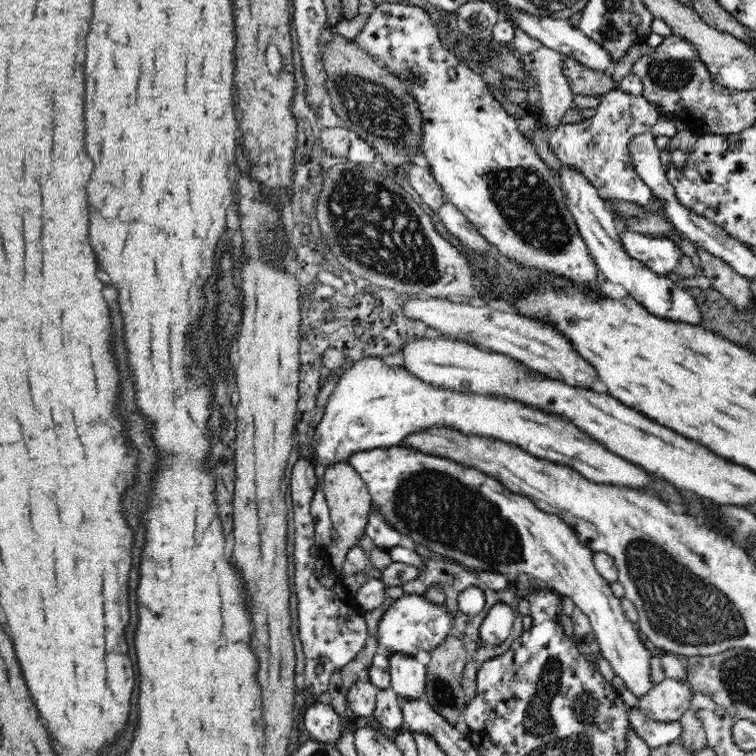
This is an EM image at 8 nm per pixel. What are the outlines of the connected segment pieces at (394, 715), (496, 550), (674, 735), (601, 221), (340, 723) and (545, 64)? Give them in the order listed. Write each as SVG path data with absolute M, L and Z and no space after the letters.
M391 686L379 690L373 720L376 726L400 731L404 729L401 700Z
M406 445L378 447L356 452L349 456L348 464L360 474L371 494L371 504L375 512L386 519L398 533L409 536L415 544L428 547L442 558L459 562L479 570L507 575L510 578L526 573L548 584L555 592L563 594L589 616L595 639L601 654L610 662L615 675L624 680L628 690L643 698L654 688L650 679L650 652L638 637L636 624L624 614L620 599L614 596L610 583L596 570L593 551L584 546L576 533L558 515L540 510L522 494L512 494L504 485L486 476L480 470L471 469L448 458L426 454Z
M636 707L630 709L629 722L632 729L636 731L636 735L642 738L650 749L679 741L684 730L678 721L656 722L649 720L644 713L636 710Z
M568 166L561 168L559 176L556 178L560 188L564 193L566 208L578 226L579 234L586 244L590 257L595 261L596 267L602 272L605 279L619 284L628 291L628 295L639 302L650 314L657 315L658 318L677 319L677 322L686 322L698 326L703 321L702 311L698 301L691 296L688 290L678 288L667 276L659 276L652 273L642 262L635 261L623 249L620 239L620 232L616 227L613 214L608 210L605 199L598 194L596 186L592 186L584 174L577 167Z
M315 703L304 712L304 726L312 740L337 744L348 728L347 720L328 704Z
M542 45L533 53L518 54L530 78L539 85L541 126L548 134L550 126L562 126L564 113L574 107L574 93L561 69L565 56Z

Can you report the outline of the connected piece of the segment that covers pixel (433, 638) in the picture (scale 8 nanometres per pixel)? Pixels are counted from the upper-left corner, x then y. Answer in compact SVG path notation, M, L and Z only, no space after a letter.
M404 593L394 600L387 610L380 616L376 641L382 644L390 653L406 656L415 656L417 652L430 652L434 650L452 630L452 613L448 603L436 605L425 595Z

